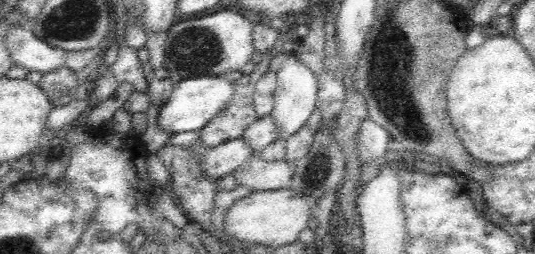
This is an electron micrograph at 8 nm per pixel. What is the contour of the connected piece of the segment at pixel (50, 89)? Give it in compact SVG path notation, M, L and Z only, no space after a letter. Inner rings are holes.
M63 65L41 74L38 86L47 94L52 108L57 108L67 105L77 97L75 91L79 83L75 72Z

